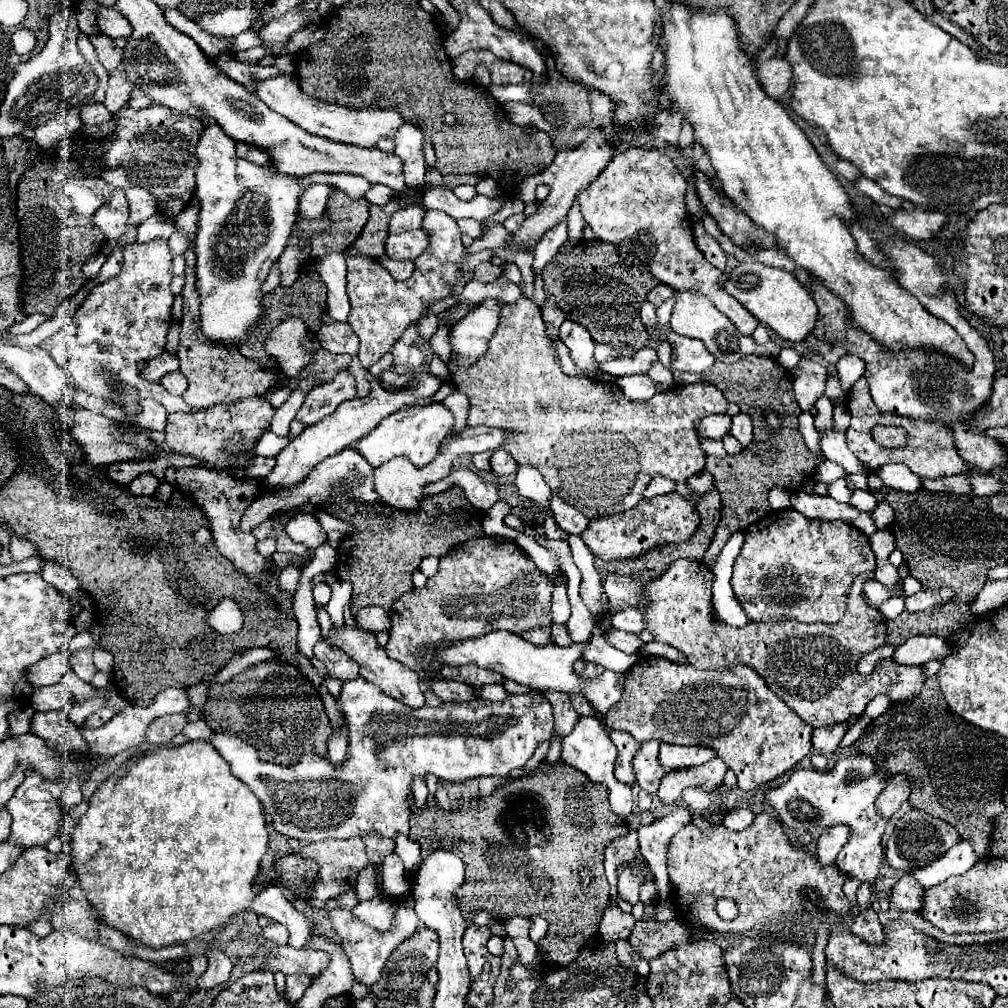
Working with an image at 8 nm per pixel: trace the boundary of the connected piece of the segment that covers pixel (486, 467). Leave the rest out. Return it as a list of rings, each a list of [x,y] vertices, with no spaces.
[[[493,452],[475,454],[475,456],[473,456],[473,464],[475,464],[475,468],[477,468],[477,470],[481,470],[481,472],[485,472],[485,474],[491,474],[491,472],[493,472],[493,470],[491,470],[491,464],[489,464],[491,454],[493,454]]]

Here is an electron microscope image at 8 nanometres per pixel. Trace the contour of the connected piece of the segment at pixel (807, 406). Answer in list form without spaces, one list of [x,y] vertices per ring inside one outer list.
[[[805,358],[799,362],[799,370],[793,376],[795,396],[801,410],[811,410],[815,400],[823,396],[829,366],[821,358]]]

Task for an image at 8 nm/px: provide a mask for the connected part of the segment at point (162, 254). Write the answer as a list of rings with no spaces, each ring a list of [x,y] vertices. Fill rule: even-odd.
[[[163,240],[151,244],[129,244],[123,250],[121,272],[115,278],[103,282],[99,288],[93,288],[93,292],[75,312],[71,324],[63,326],[57,334],[41,344],[41,348],[49,352],[49,356],[73,378],[83,392],[107,402],[123,402],[123,392],[119,392],[115,384],[109,384],[119,382],[123,386],[135,388],[139,400],[153,398],[165,406],[171,404],[169,412],[189,410],[181,398],[173,398],[163,386],[141,386],[143,380],[135,368],[137,362],[165,352],[167,332],[173,322],[173,294],[169,290],[169,282],[173,278],[171,260],[173,254]]]

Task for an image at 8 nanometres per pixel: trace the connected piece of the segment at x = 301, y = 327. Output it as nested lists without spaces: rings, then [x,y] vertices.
[[[292,317],[273,328],[265,340],[265,352],[285,366],[285,374],[295,378],[309,364],[313,354],[301,350],[301,338],[307,336],[307,326],[301,318]]]

